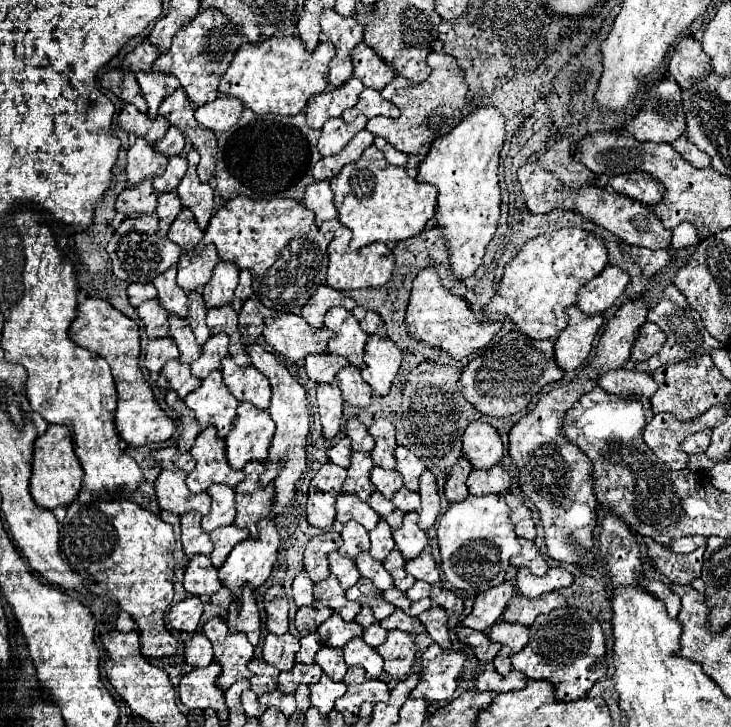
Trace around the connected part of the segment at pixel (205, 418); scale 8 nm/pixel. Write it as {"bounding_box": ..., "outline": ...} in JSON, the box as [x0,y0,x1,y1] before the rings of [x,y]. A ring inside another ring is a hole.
{"bounding_box":[184,370,238,438],"outline":[[[220,370],[210,372],[198,390],[190,392],[184,398],[186,406],[194,410],[200,428],[214,424],[218,428],[218,436],[224,438],[230,432],[232,420],[236,416],[238,400],[230,394],[228,386],[222,382]]]}

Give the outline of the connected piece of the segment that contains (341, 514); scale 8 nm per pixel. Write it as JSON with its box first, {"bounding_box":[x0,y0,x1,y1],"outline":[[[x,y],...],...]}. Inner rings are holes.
{"bounding_box":[336,494,380,530],"outline":[[[340,494],[336,500],[336,518],[338,522],[348,522],[348,520],[356,520],[360,522],[366,530],[372,530],[380,516],[370,508],[368,502],[362,502],[358,498],[358,494]]]}

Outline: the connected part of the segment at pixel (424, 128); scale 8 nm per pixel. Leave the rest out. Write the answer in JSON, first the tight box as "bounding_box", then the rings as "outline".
{"bounding_box":[366,52,468,154],"outline":[[[430,52],[428,64],[432,68],[432,74],[422,84],[414,84],[404,76],[396,76],[382,90],[382,98],[398,106],[400,118],[392,120],[386,116],[374,116],[366,124],[366,130],[370,130],[374,136],[386,138],[404,154],[428,154],[430,142],[442,134],[448,134],[462,120],[462,108],[468,106],[468,86],[464,82],[464,70],[458,66],[456,58],[444,52]]]}

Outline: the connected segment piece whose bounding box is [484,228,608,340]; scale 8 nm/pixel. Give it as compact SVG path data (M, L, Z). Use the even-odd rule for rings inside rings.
M560 228L530 240L504 270L502 286L484 306L488 314L508 316L530 338L556 340L568 326L566 308L578 300L578 290L596 278L608 264L604 240L582 228Z

